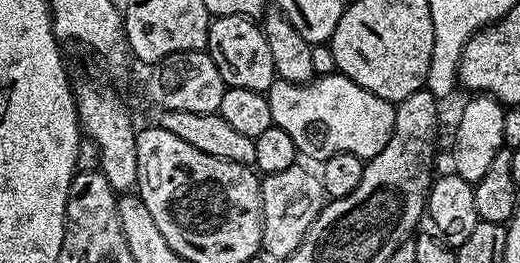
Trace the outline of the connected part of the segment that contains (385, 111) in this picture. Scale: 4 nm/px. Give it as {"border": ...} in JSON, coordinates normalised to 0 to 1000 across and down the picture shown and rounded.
{"border":[[[652,281],[608,289],[588,319],[560,319],[531,297],[523,308],[519,376],[525,460],[535,464],[537,483],[552,487],[558,513],[573,525],[581,517],[585,487],[600,487],[600,532],[615,548],[619,608],[635,601],[638,586],[681,586],[690,608],[715,608],[737,570],[742,540],[750,540],[750,510],[758,494],[762,414],[756,384],[727,373],[727,357],[712,357],[712,342],[688,327],[688,312]]]}

